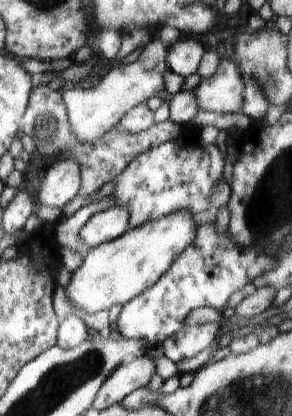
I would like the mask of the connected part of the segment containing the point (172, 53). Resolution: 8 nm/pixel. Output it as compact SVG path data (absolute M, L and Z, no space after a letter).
M195 39L177 40L169 45L166 53L166 63L169 70L181 77L189 77L197 73L205 47Z

